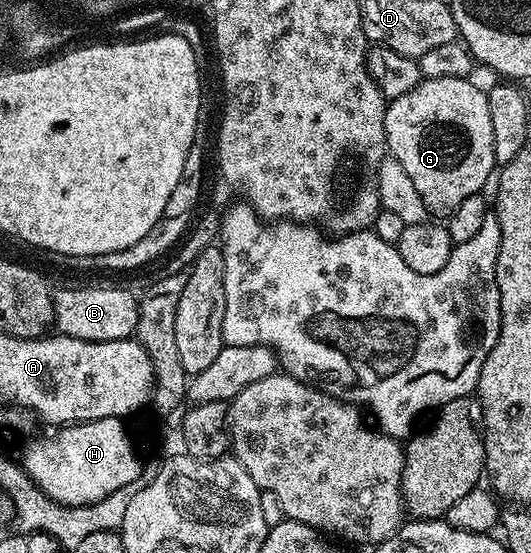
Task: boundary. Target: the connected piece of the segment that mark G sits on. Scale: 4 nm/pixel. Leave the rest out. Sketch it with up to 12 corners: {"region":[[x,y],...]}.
{"region":[[421,79],[385,147],[434,217],[495,172],[487,92]]}

